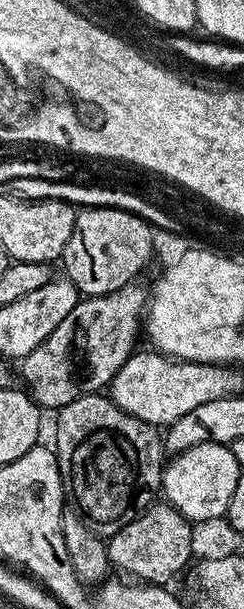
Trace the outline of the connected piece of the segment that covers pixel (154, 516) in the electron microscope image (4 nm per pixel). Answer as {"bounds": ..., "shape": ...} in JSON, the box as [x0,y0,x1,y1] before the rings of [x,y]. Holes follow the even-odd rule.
{"bounds":[106,500,192,584],"shape":[[[159,500],[142,510],[132,522],[125,524],[106,539],[107,560],[112,567],[124,570],[124,575],[143,584],[167,584],[192,561],[190,548],[192,523],[187,521],[177,508]],[[132,574],[132,575],[131,575]]]}

